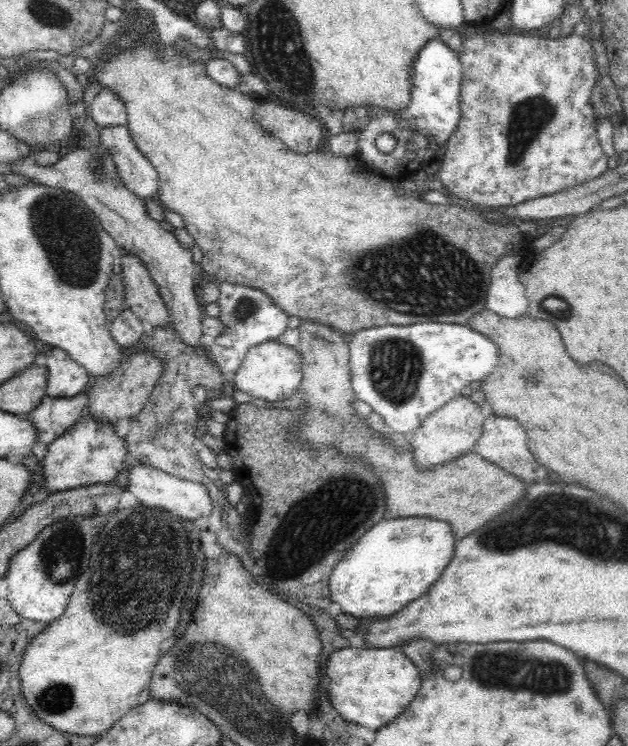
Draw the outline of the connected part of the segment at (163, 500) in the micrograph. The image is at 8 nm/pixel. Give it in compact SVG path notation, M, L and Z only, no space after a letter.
M128 458L123 468L126 466L128 471L127 490L132 492L137 498L137 502L148 506L148 508L158 508L158 510L168 510L174 512L184 519L197 520L202 516L210 516L213 511L212 501L206 487L202 483L184 481L170 476L167 472L160 470L152 465L139 463L130 465Z

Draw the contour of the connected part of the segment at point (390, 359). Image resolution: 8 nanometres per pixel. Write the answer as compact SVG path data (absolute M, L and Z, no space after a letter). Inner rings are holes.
M418 322L418 324L410 324L410 326L397 326L395 324L387 324L380 327L367 327L366 329L356 331L352 336L347 337L350 355L350 385L354 389L354 396L362 402L370 405L372 411L379 414L384 419L384 428L392 432L400 432L408 437L422 424L422 421L429 417L434 411L438 411L446 402L454 400L460 396L460 392L466 386L481 382L481 380L489 375L494 366L496 366L496 358L498 358L498 348L492 340L485 335L479 334L470 326L462 326L462 324L442 324L442 322Z

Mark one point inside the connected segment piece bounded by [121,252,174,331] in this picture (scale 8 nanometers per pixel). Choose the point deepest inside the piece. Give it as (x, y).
(142, 297)

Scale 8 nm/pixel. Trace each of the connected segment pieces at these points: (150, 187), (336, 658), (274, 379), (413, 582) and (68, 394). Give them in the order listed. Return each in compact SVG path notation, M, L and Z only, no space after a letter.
M100 126L100 144L110 151L114 169L128 190L141 199L155 199L158 173L154 165L138 150L127 126Z
M342 647L326 658L324 672L329 679L327 695L338 714L348 723L372 730L380 730L404 712L421 685L419 668L401 650L392 647Z
M268 341L251 346L234 375L234 388L265 401L285 401L300 386L303 377L301 352L277 341Z
M432 518L382 520L332 570L329 593L342 612L354 618L387 618L402 610L440 578L454 556L454 536L448 522Z
M53 347L46 354L46 394L52 398L72 398L88 386L89 372L65 350Z

